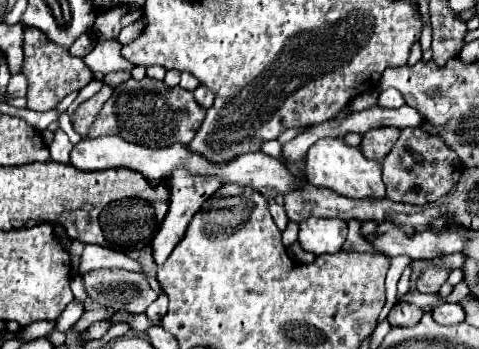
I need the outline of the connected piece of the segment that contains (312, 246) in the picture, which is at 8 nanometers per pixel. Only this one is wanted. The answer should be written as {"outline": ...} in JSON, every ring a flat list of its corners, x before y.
{"outline":[[307,218,299,222,299,244,313,254,335,254,347,238,347,222,337,218]]}

